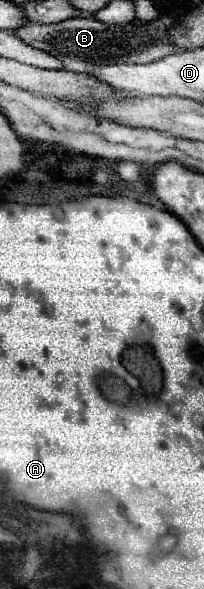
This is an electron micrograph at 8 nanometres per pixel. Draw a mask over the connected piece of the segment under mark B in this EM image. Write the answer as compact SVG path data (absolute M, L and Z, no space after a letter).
M80 16L72 18L60 24L24 24L16 36L20 36L26 44L44 50L56 58L68 58L68 60L82 60L92 62L98 66L108 64L150 64L156 60L162 60L164 56L176 52L178 48L170 40L170 26L166 26L162 20L142 22L132 20L130 24L104 24L96 20L94 16Z

